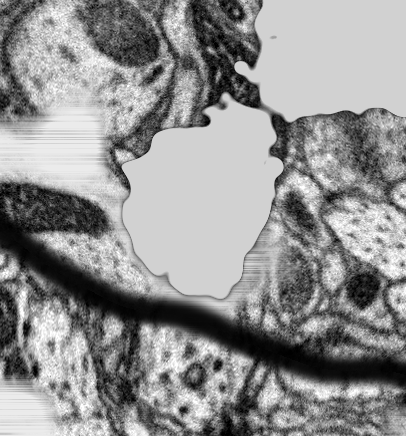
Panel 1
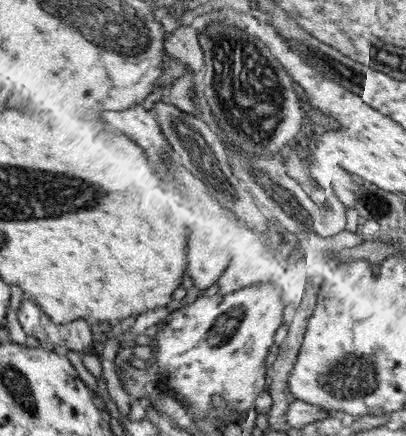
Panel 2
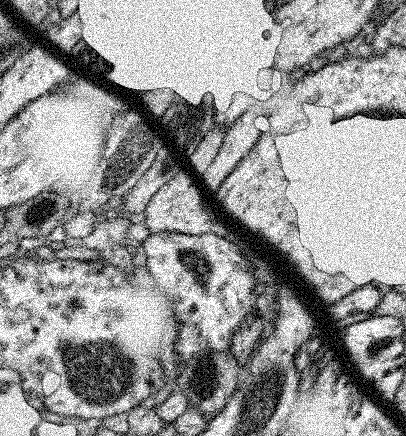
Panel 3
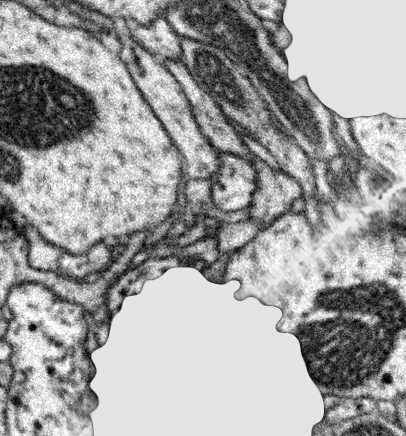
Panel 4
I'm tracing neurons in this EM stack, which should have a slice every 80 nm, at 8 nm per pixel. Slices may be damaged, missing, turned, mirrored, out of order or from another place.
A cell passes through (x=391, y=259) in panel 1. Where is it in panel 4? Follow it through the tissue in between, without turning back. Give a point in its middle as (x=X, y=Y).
(x=389, y=128)

